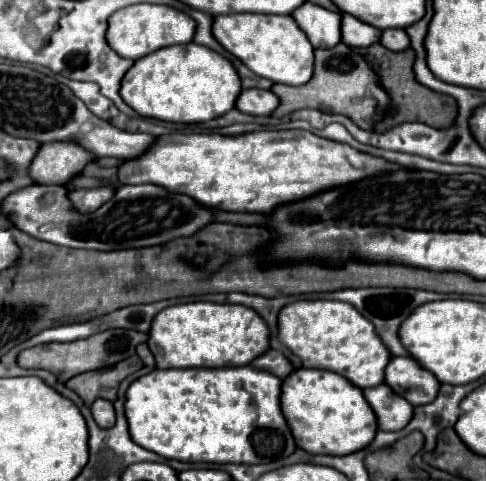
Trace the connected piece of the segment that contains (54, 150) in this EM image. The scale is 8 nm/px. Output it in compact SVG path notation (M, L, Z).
M44 143L28 165L28 175L34 183L40 185L66 185L72 175L76 175L76 171L80 171L90 161L94 161L94 155L76 143Z

